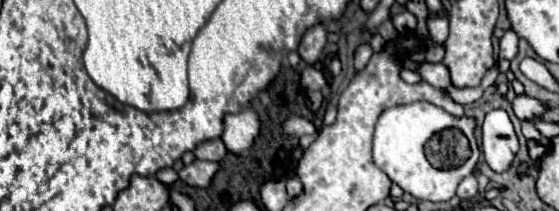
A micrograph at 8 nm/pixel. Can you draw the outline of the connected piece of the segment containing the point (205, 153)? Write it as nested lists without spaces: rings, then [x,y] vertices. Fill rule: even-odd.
[[[220,138],[216,140],[208,140],[208,142],[202,142],[196,150],[194,150],[196,158],[198,160],[210,160],[210,162],[222,162],[224,156],[226,156],[226,146]]]

